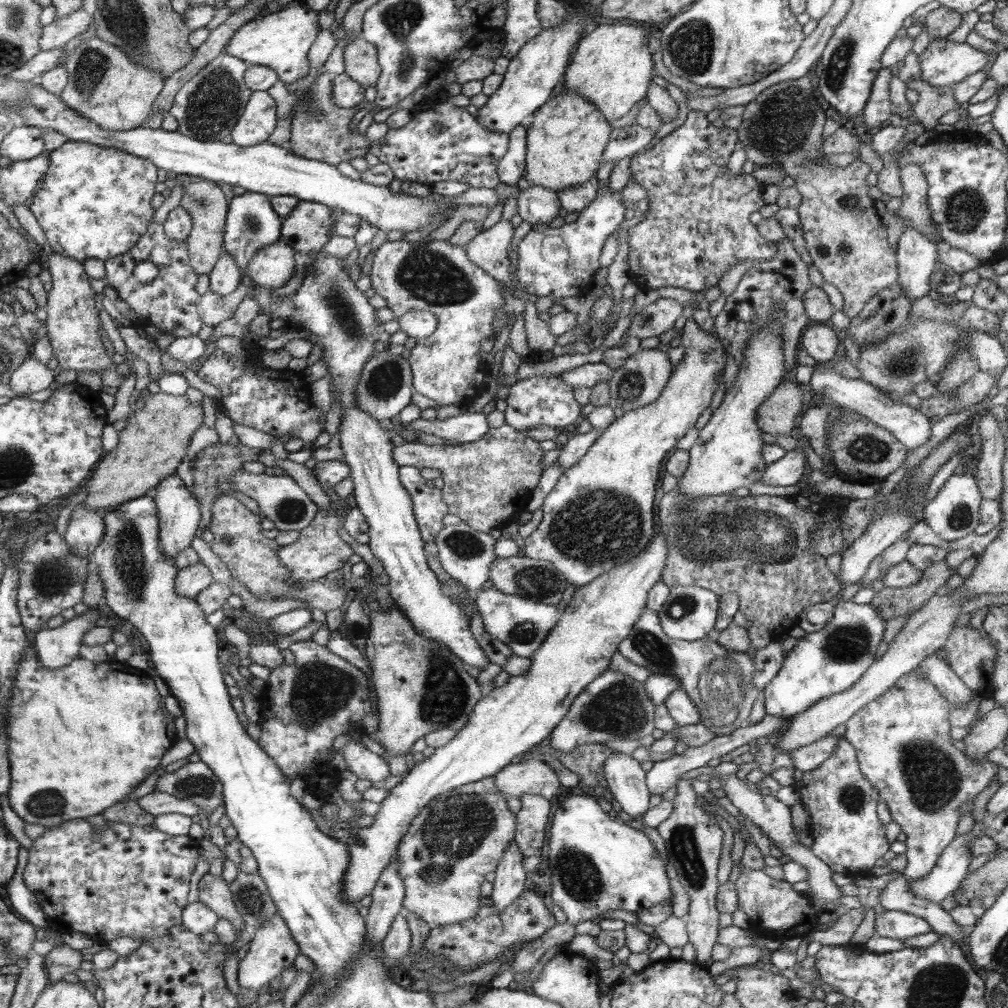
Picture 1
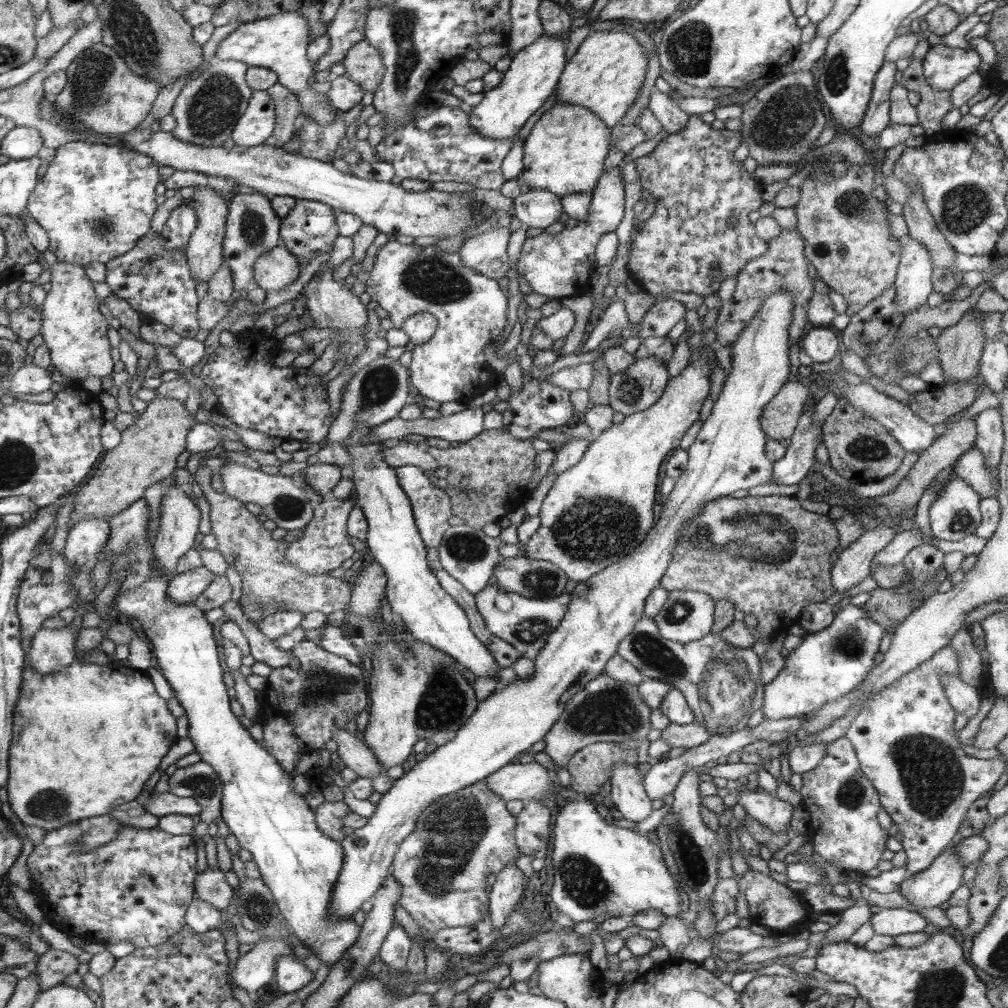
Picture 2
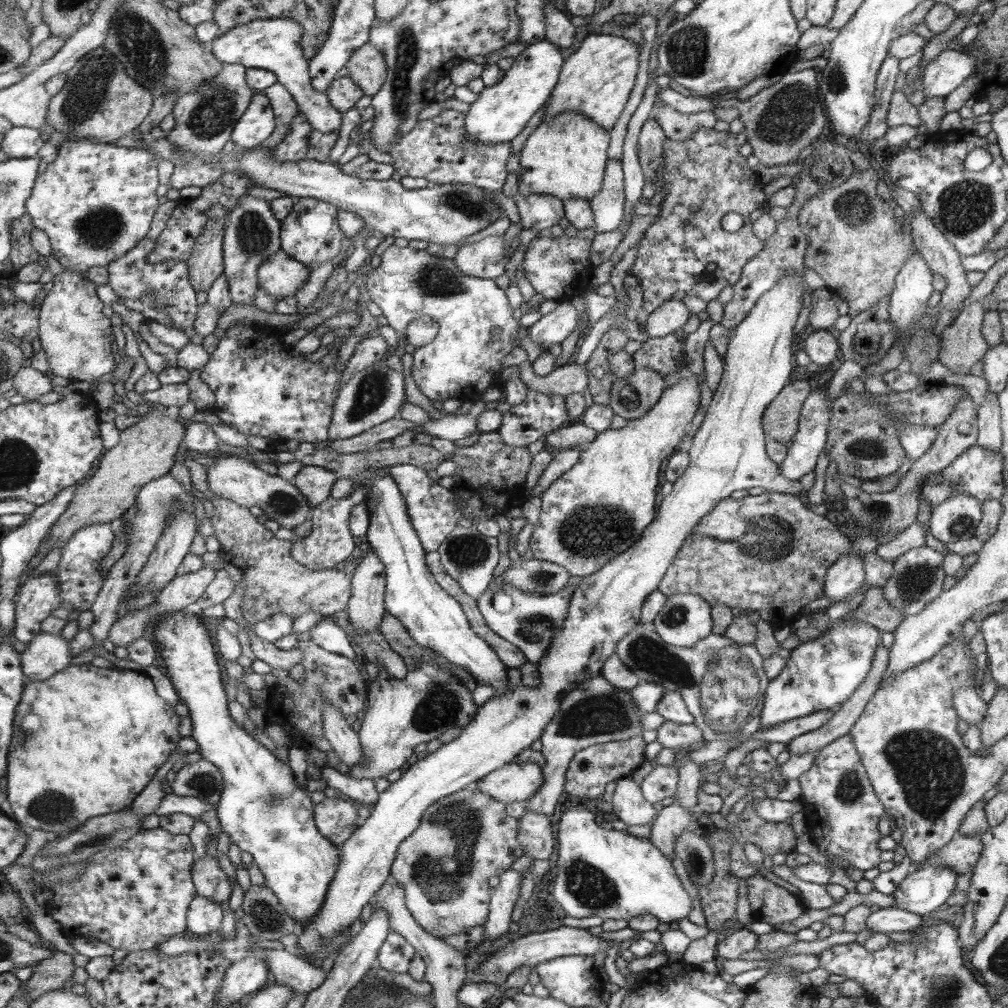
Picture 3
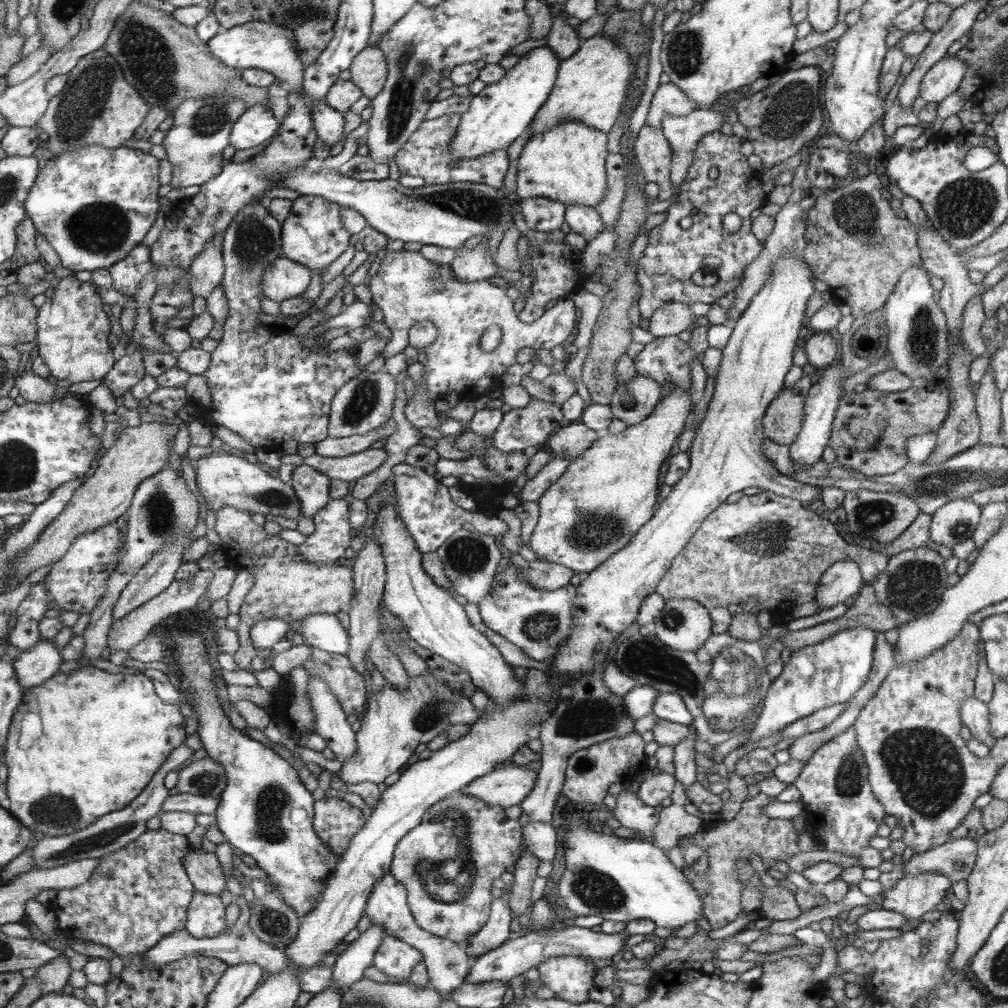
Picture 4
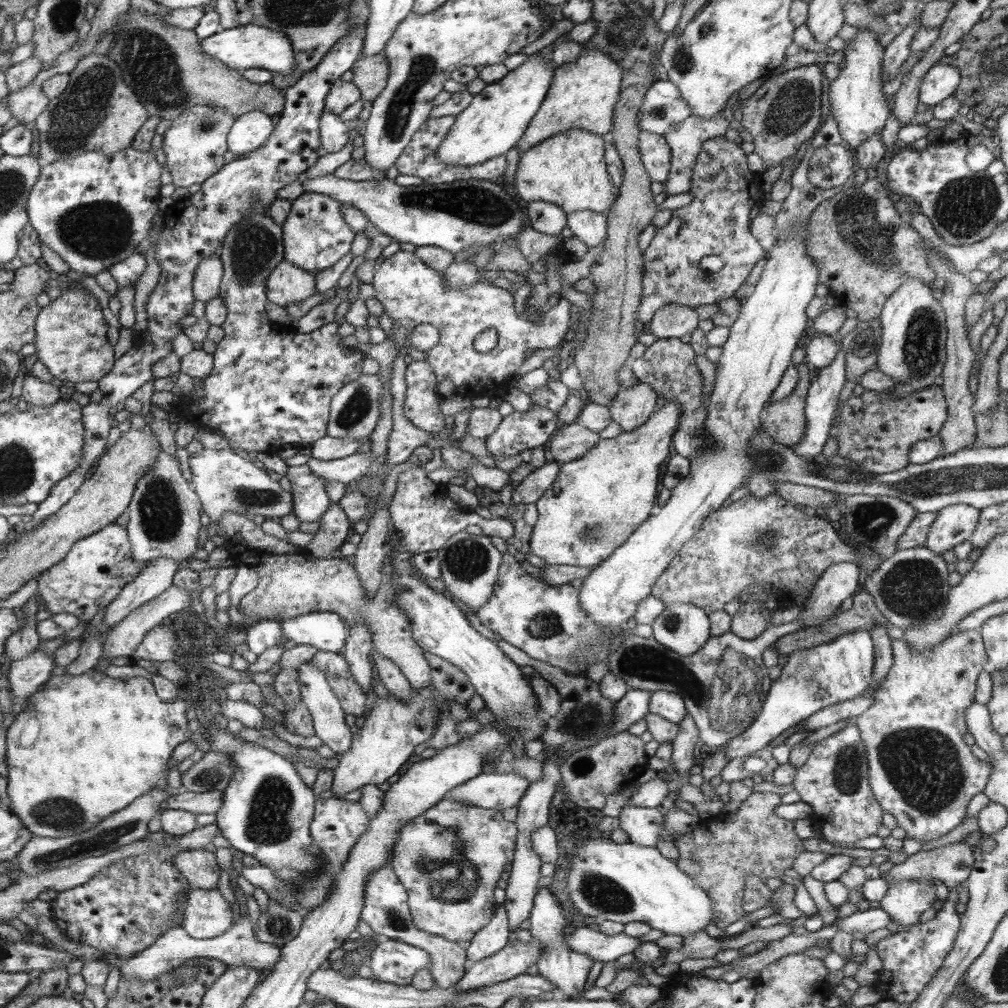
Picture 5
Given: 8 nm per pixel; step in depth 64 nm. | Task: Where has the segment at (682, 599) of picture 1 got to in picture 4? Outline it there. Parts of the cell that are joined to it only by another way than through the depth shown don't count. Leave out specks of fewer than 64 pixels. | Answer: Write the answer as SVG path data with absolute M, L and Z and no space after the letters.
M669 599L655 619L656 638L682 652L698 650L713 637L713 620L706 607L696 599Z

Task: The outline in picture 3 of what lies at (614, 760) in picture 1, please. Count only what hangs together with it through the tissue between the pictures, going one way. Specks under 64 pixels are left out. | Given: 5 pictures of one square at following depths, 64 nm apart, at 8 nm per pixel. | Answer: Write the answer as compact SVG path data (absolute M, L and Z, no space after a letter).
M623 774L616 780L616 786L611 802L613 811L624 824L642 826L653 822L657 817L656 810L630 776Z

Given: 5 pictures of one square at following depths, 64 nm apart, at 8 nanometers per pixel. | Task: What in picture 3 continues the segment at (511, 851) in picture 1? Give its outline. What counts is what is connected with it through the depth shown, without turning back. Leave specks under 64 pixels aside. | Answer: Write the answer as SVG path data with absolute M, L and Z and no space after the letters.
M507 870L499 879L500 883L494 888L493 900L490 901L490 916L484 924L485 940L500 938L511 929L511 914L519 897L522 873Z

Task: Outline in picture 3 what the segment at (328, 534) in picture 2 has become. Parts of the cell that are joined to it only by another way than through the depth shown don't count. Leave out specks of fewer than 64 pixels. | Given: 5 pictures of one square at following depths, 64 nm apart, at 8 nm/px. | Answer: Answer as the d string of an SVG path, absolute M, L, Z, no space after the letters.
M356 482L356 487L343 499L328 497L322 504L314 508L312 515L313 531L310 535L294 543L293 558L310 570L330 570L343 561L348 561L356 548L354 535L349 529L351 508L358 503L366 501L367 490L365 484Z

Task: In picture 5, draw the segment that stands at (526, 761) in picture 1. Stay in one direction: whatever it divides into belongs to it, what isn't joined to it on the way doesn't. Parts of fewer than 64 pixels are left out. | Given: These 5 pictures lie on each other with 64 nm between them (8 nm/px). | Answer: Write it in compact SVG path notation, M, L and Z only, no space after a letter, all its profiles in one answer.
M483 772L464 785L445 794L448 799L457 799L472 806L490 810L502 810L517 806L530 782L519 774L492 774Z

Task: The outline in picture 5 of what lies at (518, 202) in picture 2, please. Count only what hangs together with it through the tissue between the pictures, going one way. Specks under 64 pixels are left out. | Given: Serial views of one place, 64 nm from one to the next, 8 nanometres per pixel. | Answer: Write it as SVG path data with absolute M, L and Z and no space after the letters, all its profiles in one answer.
M531 201L527 203L526 214L529 215L529 226L543 232L550 234L550 236L558 236L563 228L567 226L566 213L548 202Z

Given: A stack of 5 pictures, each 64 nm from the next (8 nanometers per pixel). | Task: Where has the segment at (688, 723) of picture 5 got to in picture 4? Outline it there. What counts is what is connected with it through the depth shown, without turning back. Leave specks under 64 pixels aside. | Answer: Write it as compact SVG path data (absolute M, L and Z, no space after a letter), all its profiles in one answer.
M692 733L673 746L674 776L683 784L685 790L696 782L696 751L694 744L699 740L697 733Z

